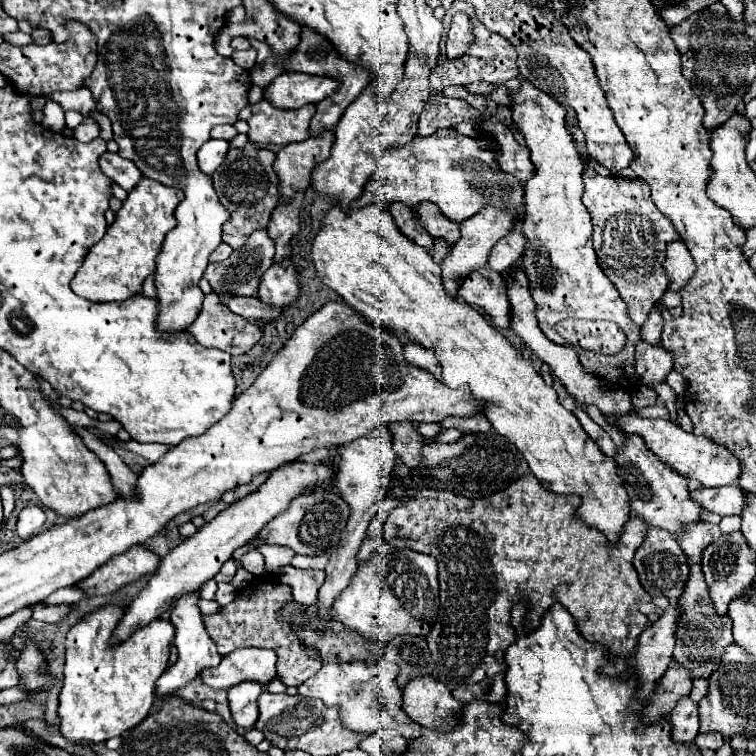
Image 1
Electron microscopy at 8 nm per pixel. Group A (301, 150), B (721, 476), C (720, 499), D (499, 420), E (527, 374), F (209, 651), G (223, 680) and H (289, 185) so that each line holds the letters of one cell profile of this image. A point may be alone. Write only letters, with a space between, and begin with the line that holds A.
A H
B
C
D E
F
G

